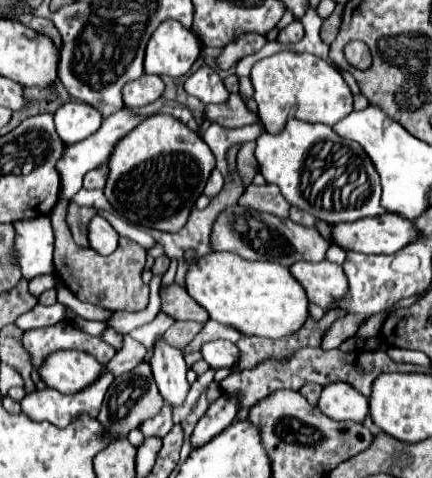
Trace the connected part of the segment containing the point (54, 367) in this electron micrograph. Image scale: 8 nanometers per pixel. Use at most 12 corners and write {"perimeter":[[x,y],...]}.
{"perimeter":[[56,351],[38,377],[60,393],[78,393],[102,365],[82,351]]}

